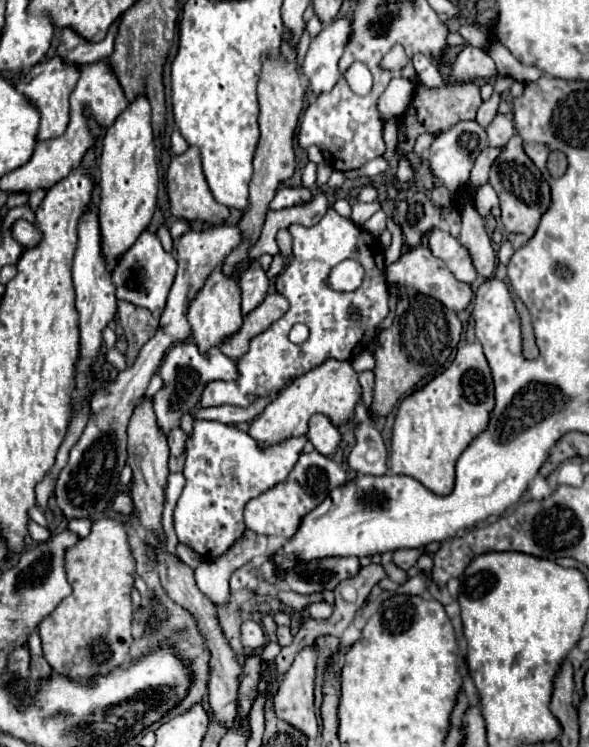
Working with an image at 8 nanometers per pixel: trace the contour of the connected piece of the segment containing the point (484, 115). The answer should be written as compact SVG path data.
M492 95L490 97L490 101L486 101L486 103L482 103L480 107L478 107L478 113L476 113L476 119L474 121L478 121L478 125L482 125L484 129L490 125L490 121L496 117L496 109L498 109L498 103L500 103L500 95Z

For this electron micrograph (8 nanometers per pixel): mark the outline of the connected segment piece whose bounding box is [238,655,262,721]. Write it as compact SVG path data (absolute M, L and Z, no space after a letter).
M252 655L252 657L244 659L244 675L240 679L240 699L238 699L242 721L252 709L256 685L258 685L258 679L260 679L260 667L262 667L262 659L258 655Z

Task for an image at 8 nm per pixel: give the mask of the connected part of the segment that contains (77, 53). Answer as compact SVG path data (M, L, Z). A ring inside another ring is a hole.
M120 19L112 23L112 27L108 29L108 35L98 43L86 41L72 27L64 27L58 43L58 57L62 57L66 63L76 63L76 65L94 63L110 57L110 53L114 51L114 37L118 31L118 23Z

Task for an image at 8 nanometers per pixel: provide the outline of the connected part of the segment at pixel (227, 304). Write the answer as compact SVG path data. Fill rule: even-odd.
M214 269L200 293L196 295L192 307L188 309L188 321L192 327L192 341L196 343L198 351L206 355L212 347L220 347L228 337L240 331L242 327L242 311L240 311L240 289L236 277L226 277L220 269Z

